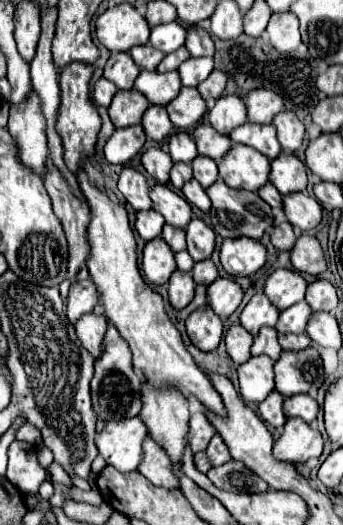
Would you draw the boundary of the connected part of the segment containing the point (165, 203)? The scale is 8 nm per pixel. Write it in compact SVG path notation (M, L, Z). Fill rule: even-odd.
M157 184L151 190L151 200L153 200L153 210L161 212L165 222L177 228L185 228L191 220L191 204L173 192L169 186Z

